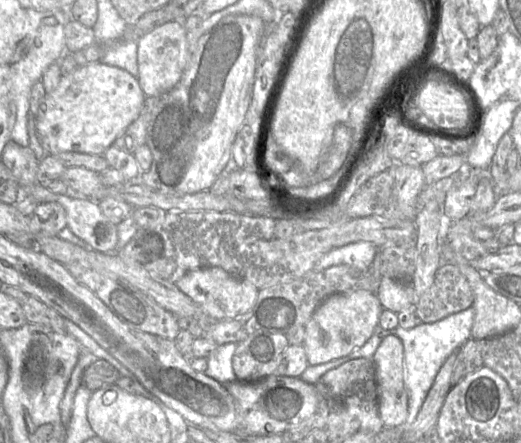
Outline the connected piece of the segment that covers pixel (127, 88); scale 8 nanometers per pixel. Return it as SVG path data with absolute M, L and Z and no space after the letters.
M103 62L79 66L74 72L62 76L57 88L46 94L35 117L37 134L48 155L62 152L77 152L91 155L104 155L115 140L138 118L146 96L138 78L124 69Z

